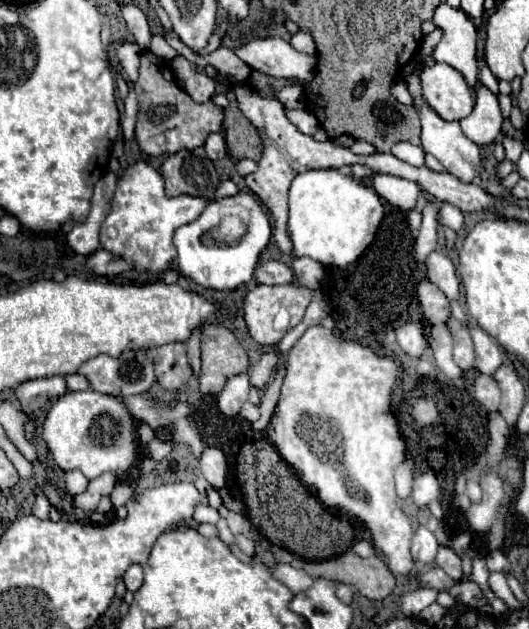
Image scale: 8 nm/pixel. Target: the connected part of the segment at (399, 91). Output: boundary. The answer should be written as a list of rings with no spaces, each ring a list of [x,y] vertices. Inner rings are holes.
[[[397,80],[394,85],[392,86],[390,92],[394,98],[396,98],[397,102],[403,105],[412,105],[412,99],[409,95],[405,82],[403,80]]]

